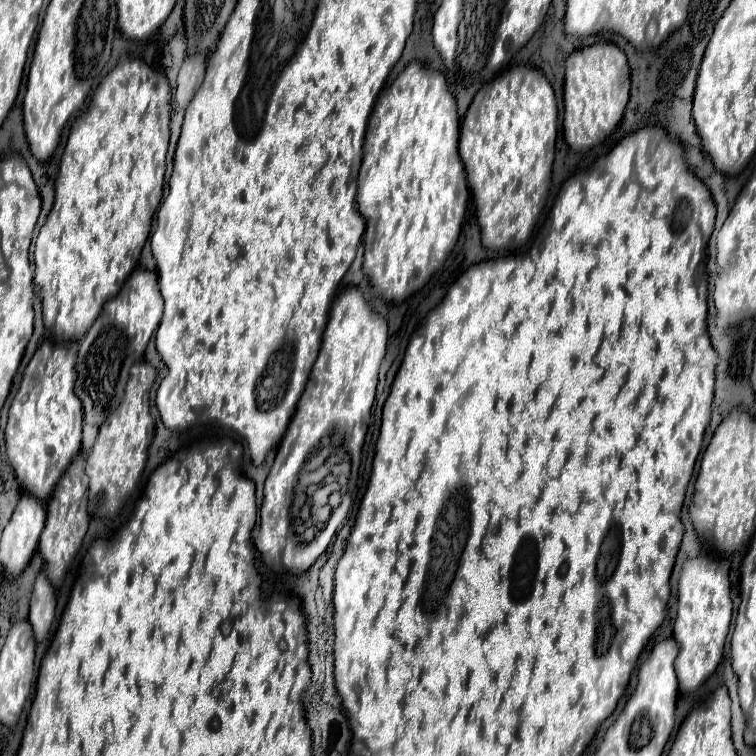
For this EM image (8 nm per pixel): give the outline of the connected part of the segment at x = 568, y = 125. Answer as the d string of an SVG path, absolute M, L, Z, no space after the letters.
M598 41L568 55L564 63L564 139L572 151L588 151L616 129L628 103L628 91L630 69L616 45Z

